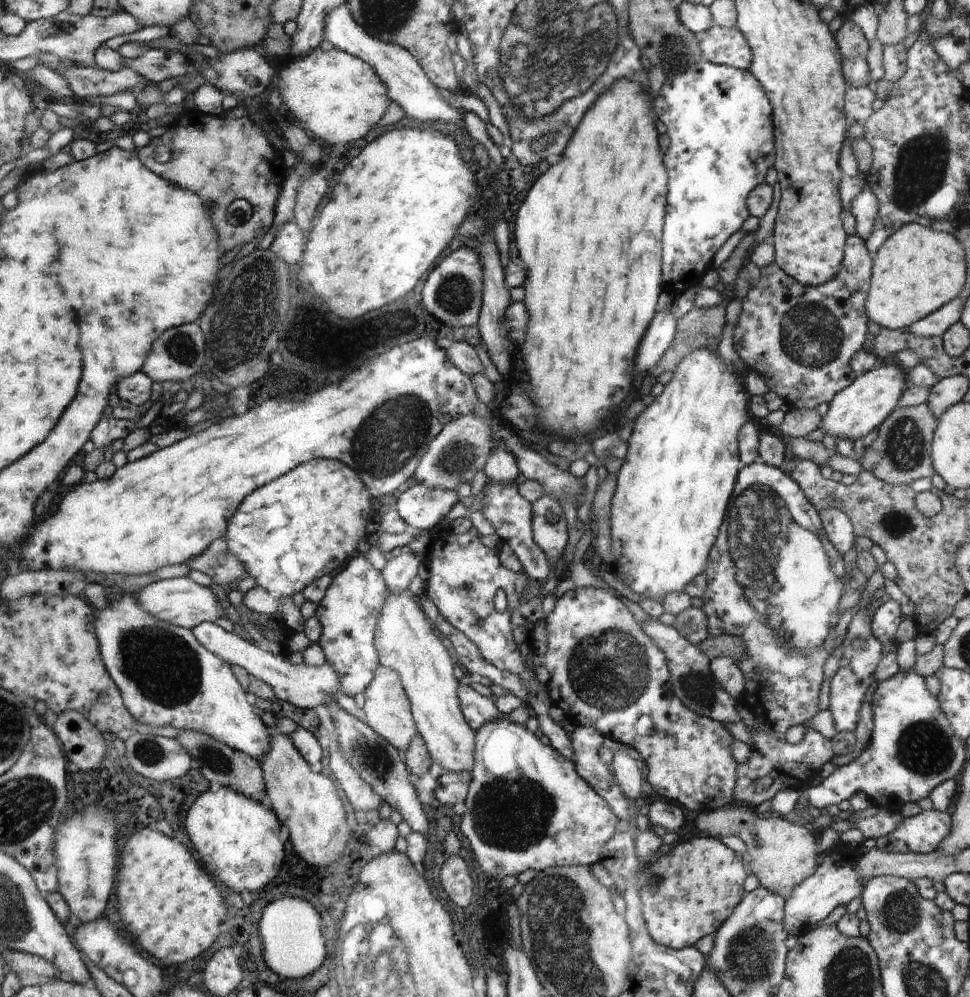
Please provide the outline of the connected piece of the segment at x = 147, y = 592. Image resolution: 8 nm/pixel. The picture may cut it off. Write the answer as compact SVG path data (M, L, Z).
M189 576L157 580L139 590L137 595L139 596L139 603L152 616L192 630L202 623L215 621L217 618L225 616L222 601L215 590L211 586L205 587L198 584Z

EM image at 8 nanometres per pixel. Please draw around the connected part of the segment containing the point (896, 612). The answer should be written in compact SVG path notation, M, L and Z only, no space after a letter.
M892 598L879 606L871 620L872 634L876 637L876 640L879 640L882 644L894 642L897 628L903 617L900 605Z

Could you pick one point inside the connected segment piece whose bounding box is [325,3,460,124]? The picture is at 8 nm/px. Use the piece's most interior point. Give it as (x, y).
(407, 83)

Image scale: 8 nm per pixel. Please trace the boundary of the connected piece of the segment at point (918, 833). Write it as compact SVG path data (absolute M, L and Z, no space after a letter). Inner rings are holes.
M925 810L905 818L892 834L878 837L875 846L885 853L931 853L950 834L950 814Z

